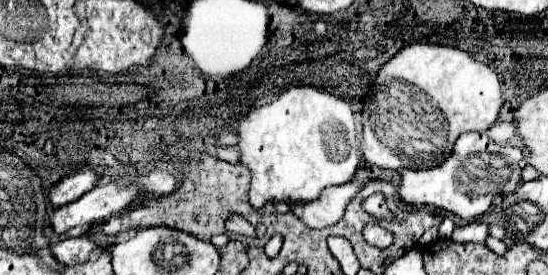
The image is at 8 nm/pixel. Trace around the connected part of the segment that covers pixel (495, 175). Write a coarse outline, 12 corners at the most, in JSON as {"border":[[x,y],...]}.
{"border":[[486,133],[432,169],[402,169],[400,197],[474,219],[514,177],[524,151]]}

